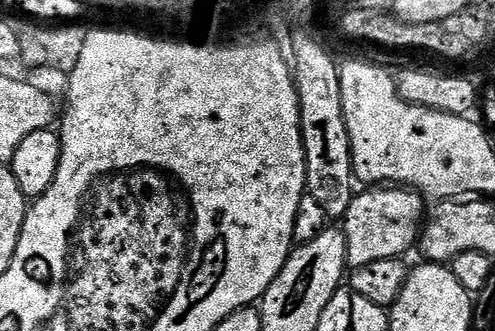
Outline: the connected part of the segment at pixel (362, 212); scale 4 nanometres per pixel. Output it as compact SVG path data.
M372 185L364 192L353 194L350 209L346 209L342 220L342 230L346 237L346 257L348 267L361 267L370 265L374 261L386 261L407 256L407 251L413 250L418 236L422 230L422 220L425 218L426 208L424 198L416 191L399 185Z

